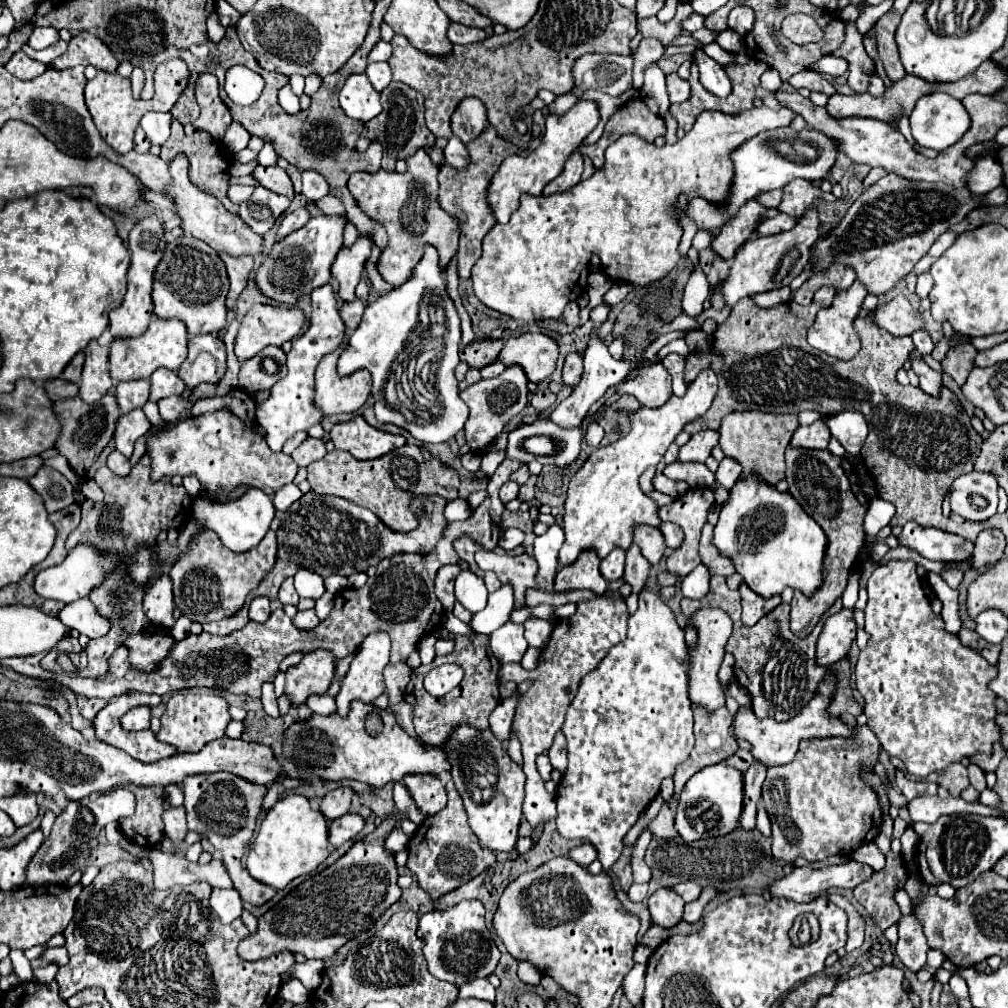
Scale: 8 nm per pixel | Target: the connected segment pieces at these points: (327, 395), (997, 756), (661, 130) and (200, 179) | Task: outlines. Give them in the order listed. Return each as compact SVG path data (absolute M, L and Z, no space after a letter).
M339 347L333 355L325 355L315 373L315 395L313 403L321 409L323 417L339 415L339 413L357 413L369 397L371 381L367 371L357 371L357 375L349 375L345 379L337 379L337 355L343 351Z
M993 743L993 753L991 755L983 755L983 753L977 753L973 757L969 757L971 763L979 765L983 771L995 771L999 761L1005 757L1005 749L1001 749L999 743Z
M637 97L619 107L619 111L607 121L605 131L597 143L583 145L579 151L591 159L595 169L599 169L603 165L603 151L625 133L639 135L645 141L655 141L657 137L665 135L665 123L659 115L649 111L643 97Z
M173 121L173 125L171 125L171 137L161 145L161 159L169 163L169 159L173 159L173 155L177 155L177 153L185 153L187 155L187 159L189 159L189 179L201 191L217 197L231 213L239 211L239 207L233 205L229 201L229 197L227 197L227 189L229 189L229 185L227 185L227 179L229 179L229 171L227 171L229 169L229 161L221 153L221 145L217 141L213 141L211 135L207 135L205 131L195 131L191 137L187 137L183 133L183 125L179 125L177 121Z

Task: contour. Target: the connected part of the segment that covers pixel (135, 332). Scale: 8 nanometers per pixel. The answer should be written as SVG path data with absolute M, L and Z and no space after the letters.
M147 217L145 221L137 223L137 227L129 235L129 251L131 251L131 265L127 271L127 293L121 307L109 313L109 331L113 339L131 339L139 337L147 331L151 321L151 285L153 285L153 267L157 267L157 259L161 259L161 251L165 249L163 241L163 225L157 217Z

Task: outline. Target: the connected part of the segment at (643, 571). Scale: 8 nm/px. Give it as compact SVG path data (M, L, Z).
M633 545L629 551L627 551L627 561L625 561L625 583L631 585L631 593L639 593L641 587L645 585L647 577L649 577L649 571L651 571L651 565L645 563L641 551L637 545Z

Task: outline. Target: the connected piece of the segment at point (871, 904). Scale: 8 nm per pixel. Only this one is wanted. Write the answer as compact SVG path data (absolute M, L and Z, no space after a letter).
M889 851L885 859L885 867L877 871L871 879L857 885L853 891L855 899L867 909L867 913L883 931L897 923L897 919L901 917L899 905L893 899L893 891L907 879L907 871L899 853Z

